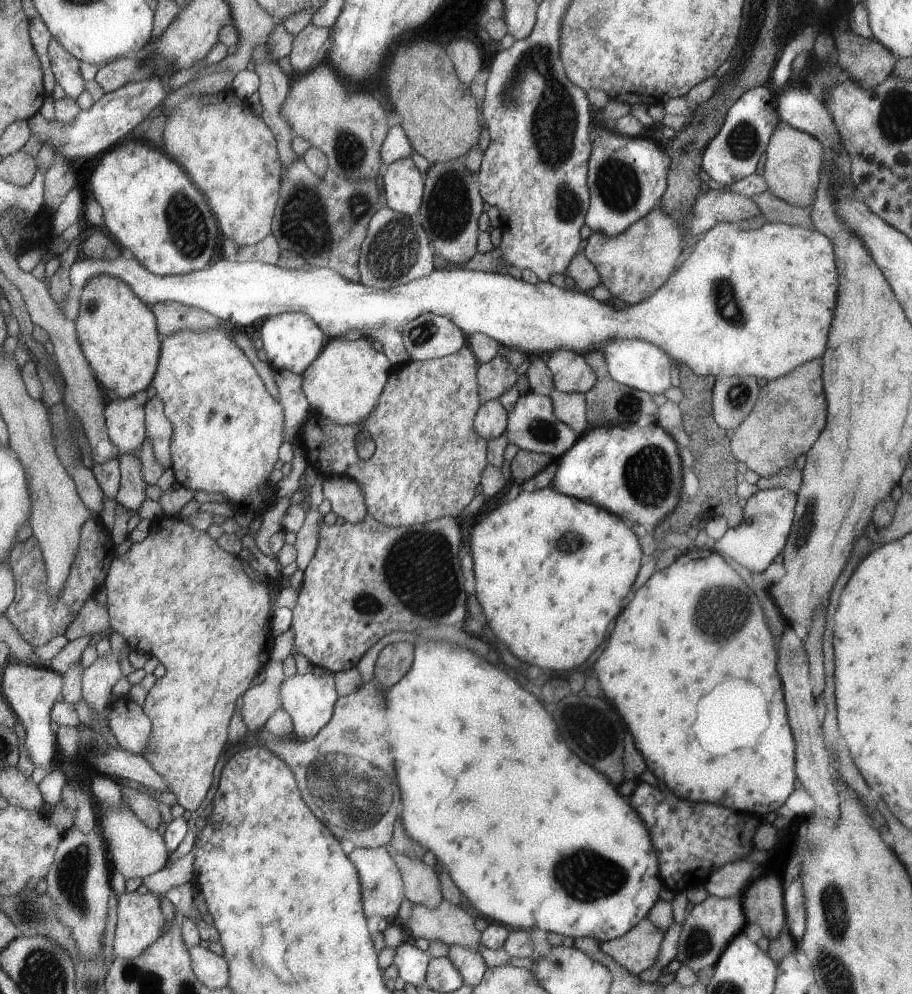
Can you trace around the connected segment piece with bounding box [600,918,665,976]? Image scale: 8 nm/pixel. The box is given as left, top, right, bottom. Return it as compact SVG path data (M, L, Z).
M645 918L625 935L603 941L600 948L627 972L639 976L658 960L664 934Z

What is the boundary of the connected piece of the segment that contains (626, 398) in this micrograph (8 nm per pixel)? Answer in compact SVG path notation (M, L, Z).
M594 348L585 354L586 363L592 368L596 374L596 382L589 391L584 392L584 401L586 404L586 419L590 428L595 427L616 427L632 428L635 426L635 421L641 416L651 416L656 414L658 406L651 399L650 394L639 389L627 385L619 384L615 379L612 379L606 367L604 354L599 348Z

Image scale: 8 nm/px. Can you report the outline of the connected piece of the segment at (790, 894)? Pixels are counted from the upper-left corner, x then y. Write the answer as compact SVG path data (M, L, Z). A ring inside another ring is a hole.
M796 876L789 881L784 894L787 930L795 942L802 938L806 930L806 908L803 907L804 897L801 891L801 878Z

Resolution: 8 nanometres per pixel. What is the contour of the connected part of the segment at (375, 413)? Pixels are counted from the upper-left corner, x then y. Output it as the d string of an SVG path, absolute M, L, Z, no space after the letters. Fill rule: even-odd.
M465 342L465 344L461 346L457 352L451 353L449 356L429 359L426 361L407 360L405 364L394 367L390 371L390 376L386 380L386 383L383 385L382 392L378 396L377 403L374 404L373 410L358 423L335 424L328 421L326 418L321 418L319 412L313 411L306 420L304 429L302 430L303 444L306 448L310 464L315 466L323 479L325 477L335 475L345 475L346 477L351 477L362 490L367 514L374 517L376 521L379 521L379 524L384 524L388 527L400 527L418 525L441 517L451 517L455 519L457 514L459 514L459 512L461 512L461 510L463 510L463 508L471 502L471 498L475 496L475 492L473 492L473 490L475 490L475 486L477 486L477 484L480 484L480 482L477 482L477 478L479 478L479 474L483 474L483 470L488 464L486 461L486 440L483 437L480 437L475 432L474 428L474 416L478 412L479 406L481 406L475 374L478 367L479 362L476 360L468 343ZM362 428L365 428L365 430L371 434L371 439L375 445L373 454L371 454L371 457L366 460L359 459L359 457L357 457L353 443L355 436Z

